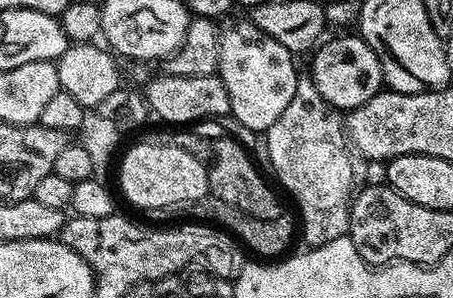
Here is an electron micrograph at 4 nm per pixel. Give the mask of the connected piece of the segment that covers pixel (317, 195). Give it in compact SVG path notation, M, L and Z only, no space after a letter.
M297 91L288 100L288 108L284 108L282 118L276 120L265 132L266 154L270 157L270 166L278 177L277 185L287 190L294 197L298 205L297 217L300 219L300 238L306 241L307 247L323 246L332 240L343 237L347 233L349 225L349 207L352 195L355 193L354 186L354 162L350 159L351 147L344 135L344 124L340 119L339 111L323 104L322 110L310 110L310 102L302 98Z

